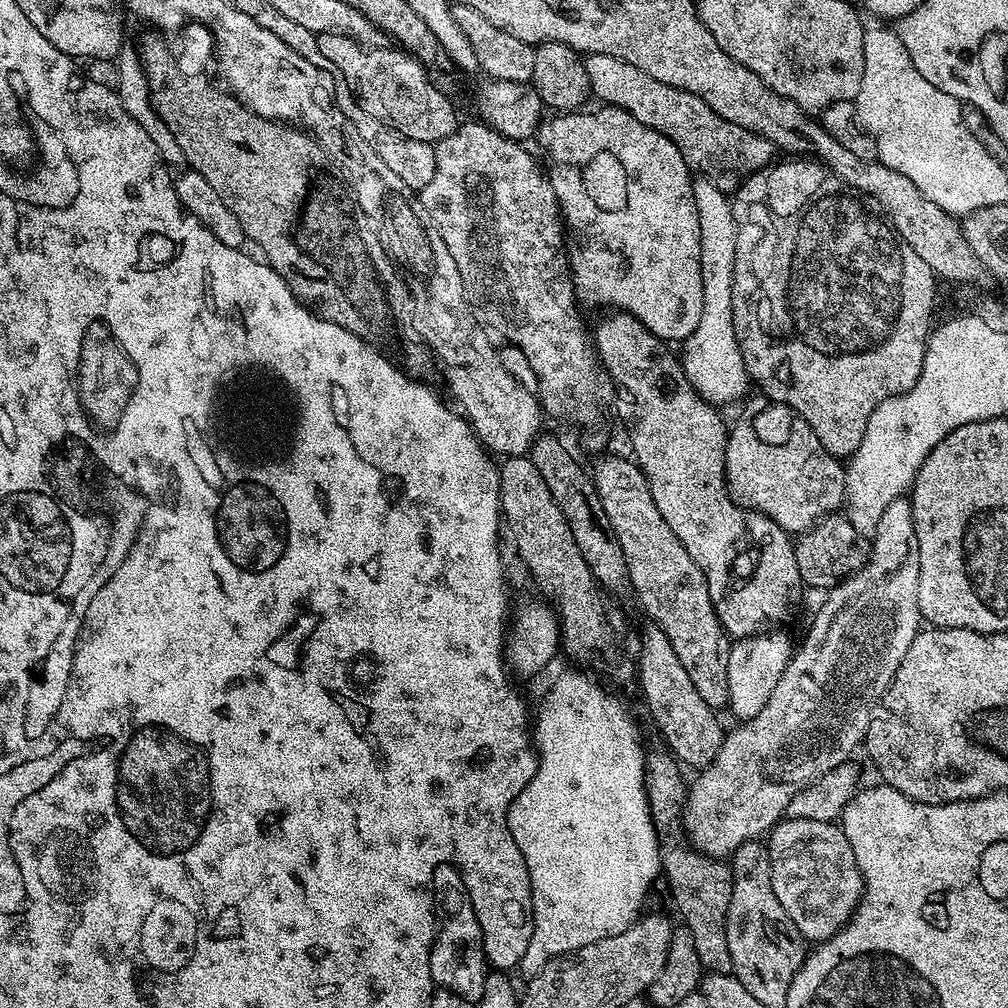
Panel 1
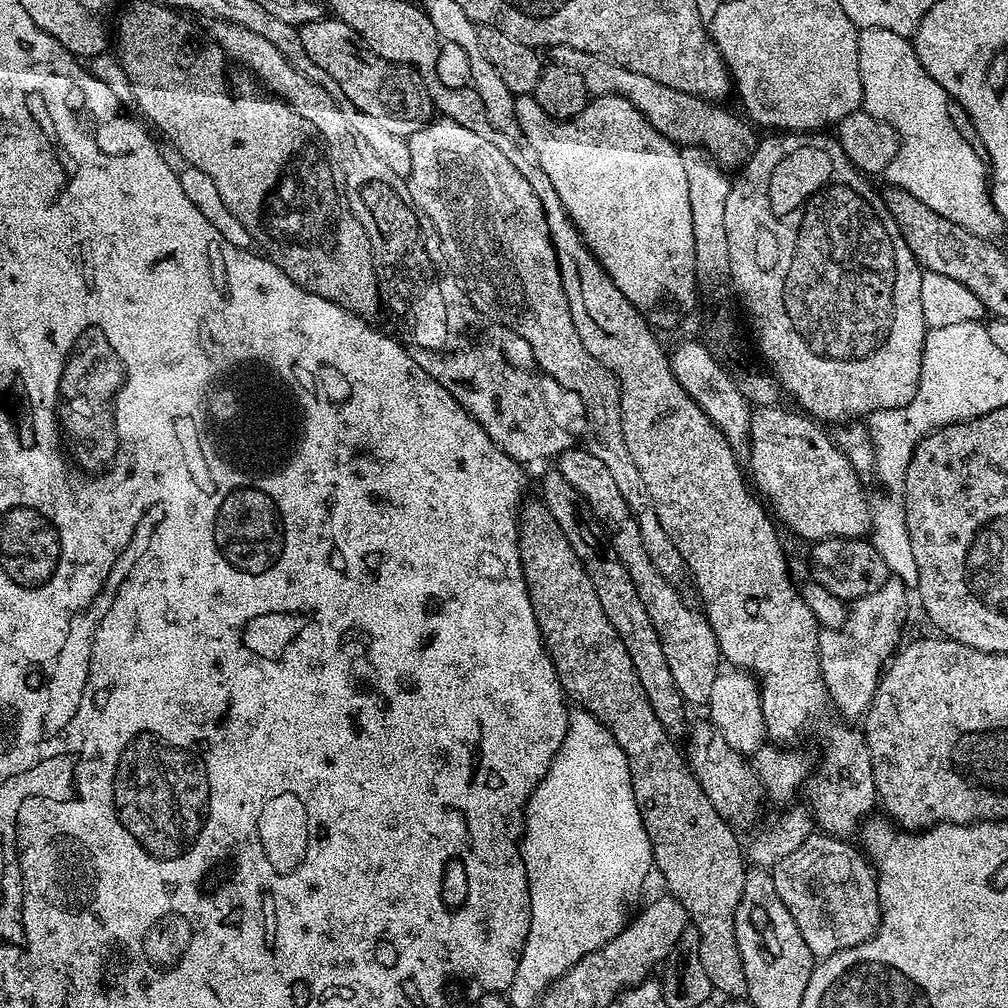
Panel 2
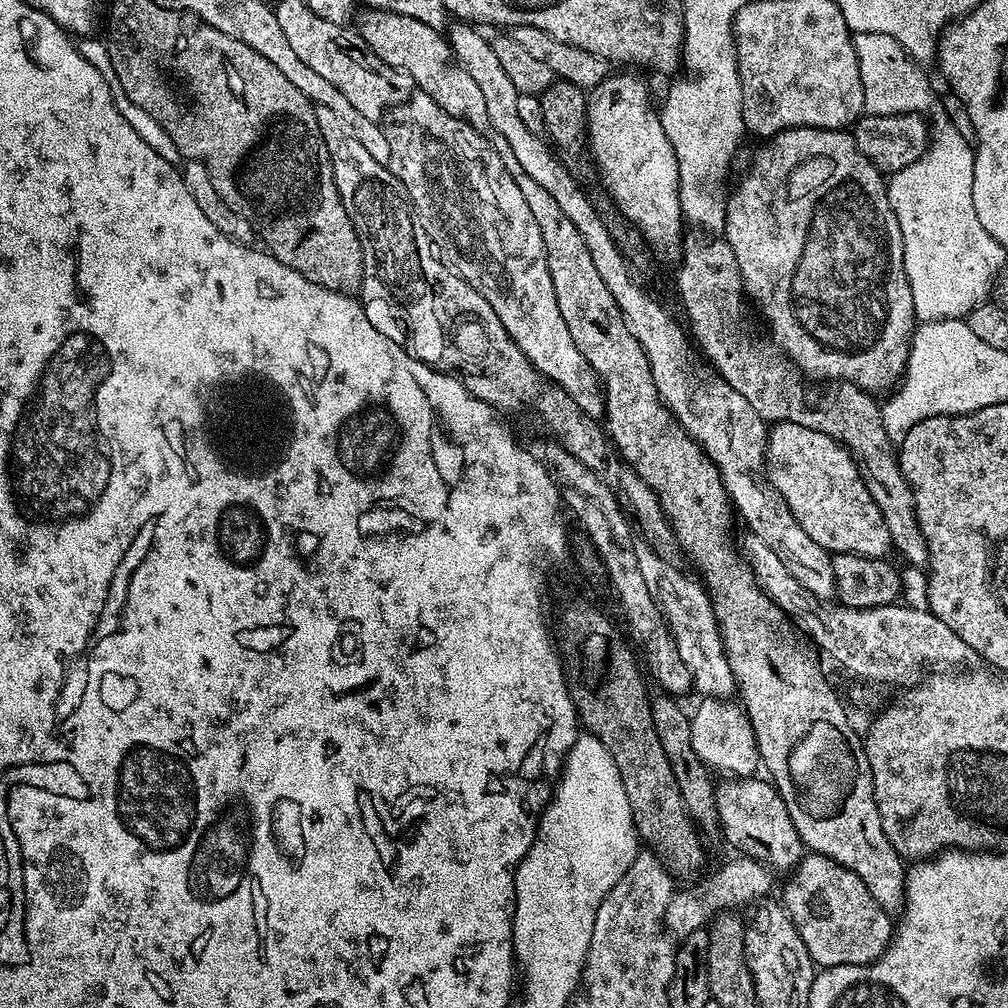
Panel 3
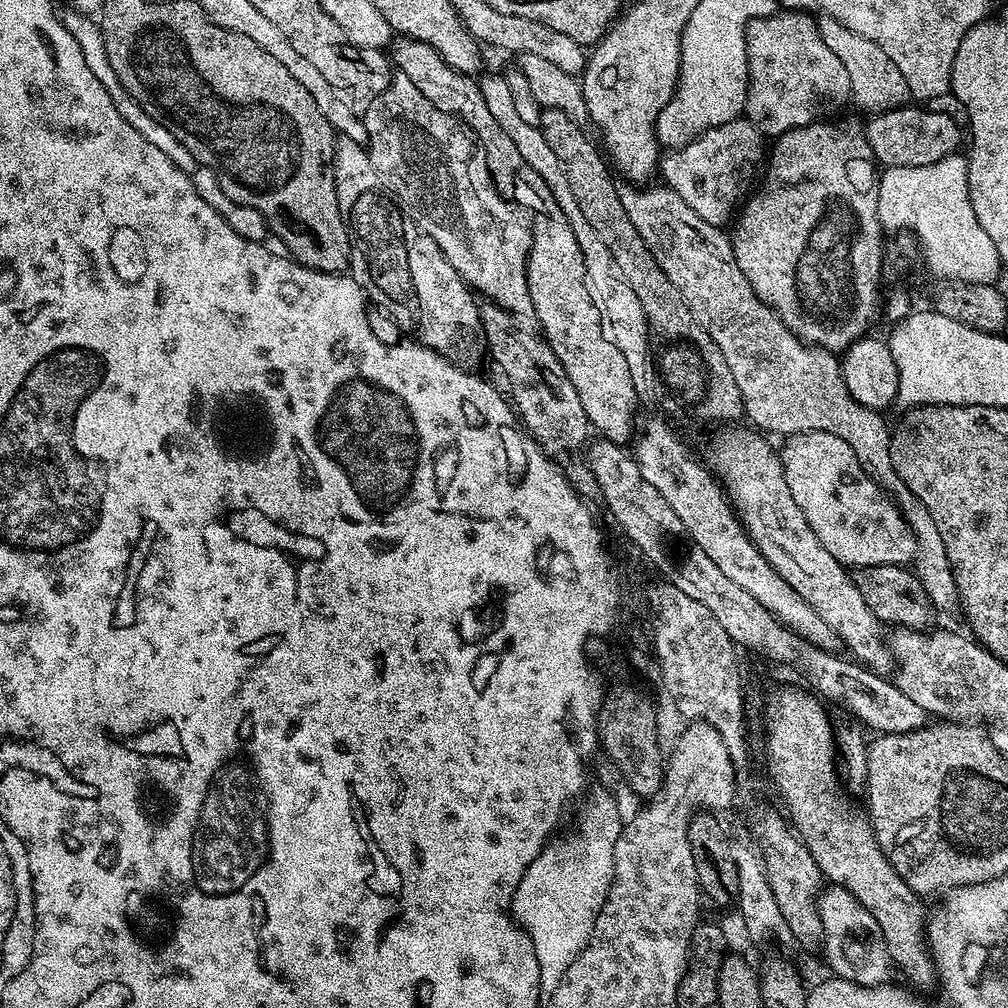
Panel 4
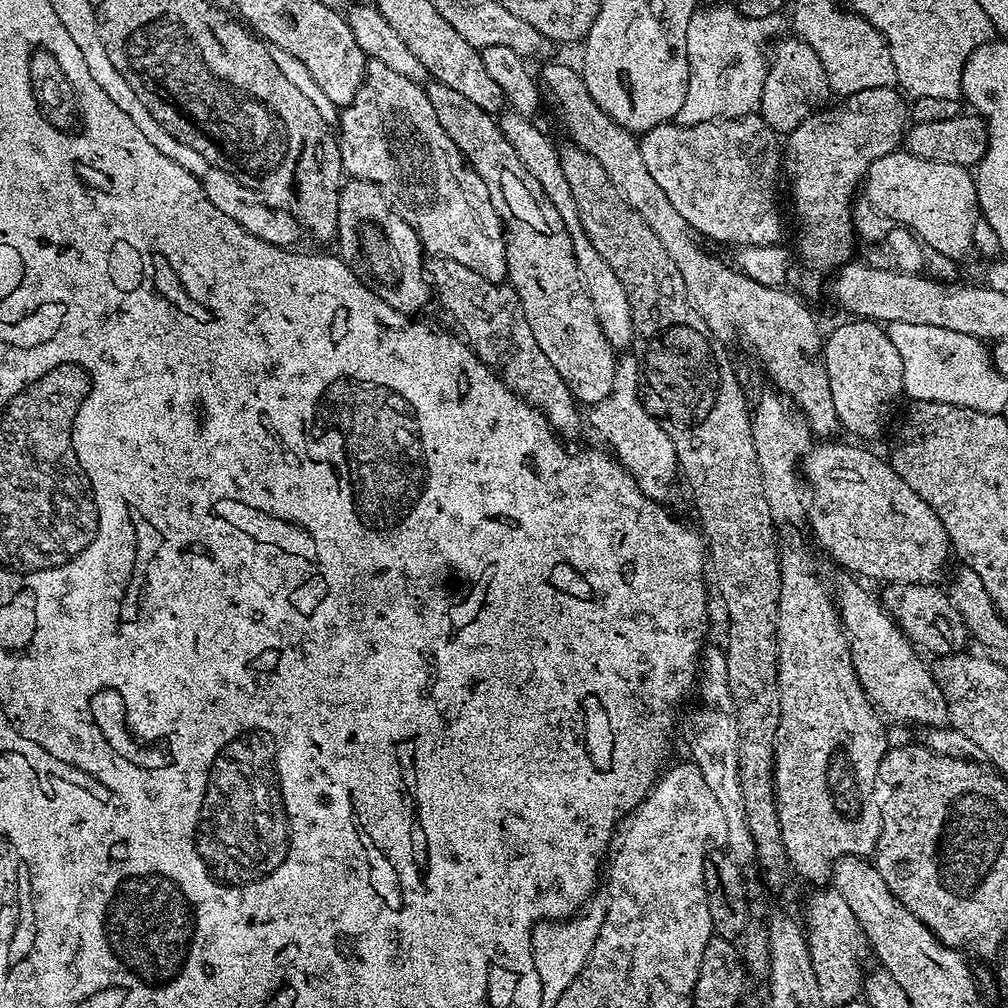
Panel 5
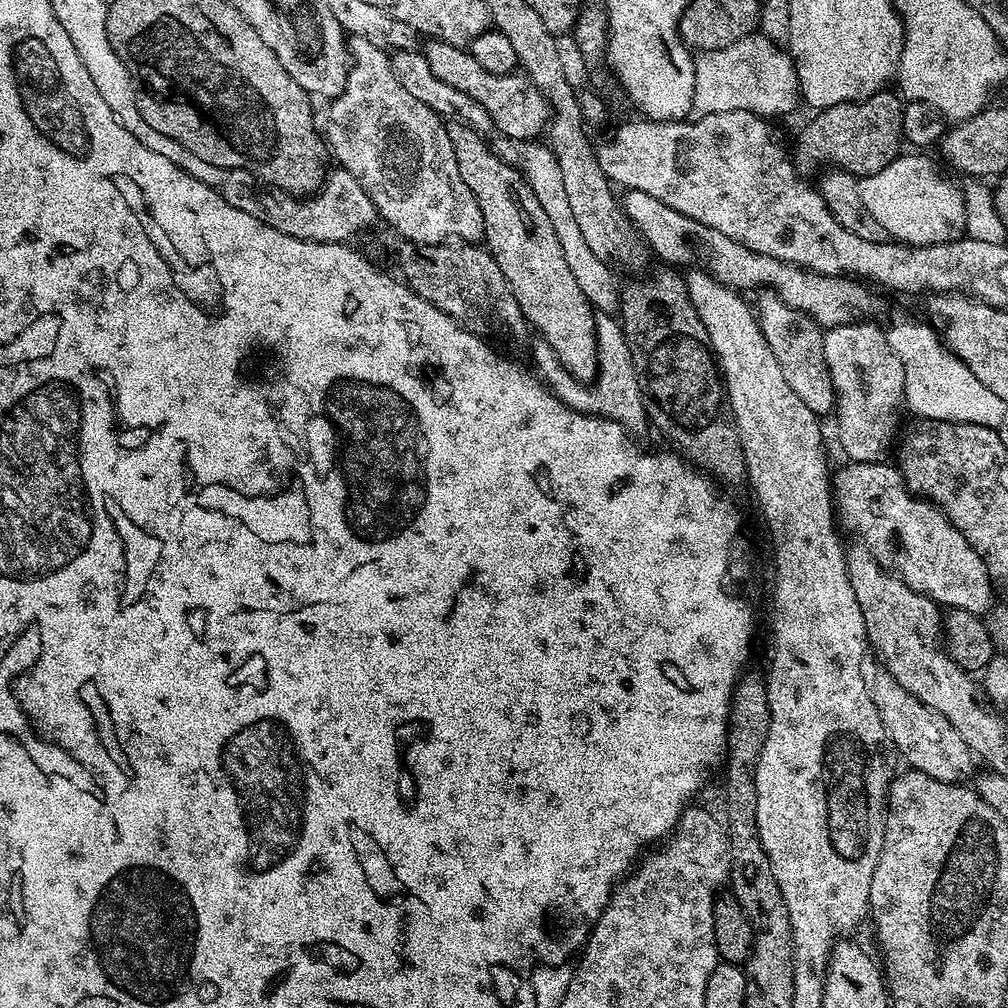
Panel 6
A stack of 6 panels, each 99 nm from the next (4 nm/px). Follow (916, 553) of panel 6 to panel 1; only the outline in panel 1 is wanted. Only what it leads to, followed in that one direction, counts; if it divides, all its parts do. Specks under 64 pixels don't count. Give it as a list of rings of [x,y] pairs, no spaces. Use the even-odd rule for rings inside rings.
[[[751,400],[728,433],[724,474],[733,497],[745,508],[769,516],[789,534],[806,532],[824,517],[839,513],[846,500],[845,465],[829,454],[826,446],[818,442],[818,434],[799,418],[793,419],[785,440],[777,444],[763,440],[756,433],[755,420],[764,404]]]

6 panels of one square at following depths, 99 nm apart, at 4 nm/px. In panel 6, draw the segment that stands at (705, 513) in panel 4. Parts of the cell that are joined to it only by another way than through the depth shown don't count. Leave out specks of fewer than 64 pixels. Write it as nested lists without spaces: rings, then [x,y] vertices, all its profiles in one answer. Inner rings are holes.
[[[612,314],[596,316],[596,378],[591,382],[581,381],[566,370],[566,366],[554,354],[554,350],[543,338],[537,339],[532,348],[532,360],[536,363],[535,371],[541,381],[556,397],[572,410],[587,416],[604,416],[607,420],[618,422],[629,433],[649,431],[650,421],[638,386],[634,362],[630,358],[630,346],[624,337],[624,325]]]

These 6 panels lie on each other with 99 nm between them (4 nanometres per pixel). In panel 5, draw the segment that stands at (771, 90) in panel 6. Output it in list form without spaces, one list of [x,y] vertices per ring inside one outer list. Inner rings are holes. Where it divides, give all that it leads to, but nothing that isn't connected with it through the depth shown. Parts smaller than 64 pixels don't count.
[[[720,4],[717,8],[706,8],[700,6],[696,13],[690,18],[690,26],[686,26],[686,58],[688,59],[688,89],[686,90],[686,102],[682,102],[682,110],[678,110],[678,114],[674,117],[675,123],[679,124],[681,128],[686,126],[694,126],[701,124],[704,120],[722,120],[725,118],[735,118],[738,116],[753,115],[760,106],[760,91],[766,82],[766,74],[768,73],[769,61],[766,59],[766,52],[764,56],[764,35],[768,32],[767,19],[763,20],[749,20],[746,16],[741,16],[736,11],[735,7]]]

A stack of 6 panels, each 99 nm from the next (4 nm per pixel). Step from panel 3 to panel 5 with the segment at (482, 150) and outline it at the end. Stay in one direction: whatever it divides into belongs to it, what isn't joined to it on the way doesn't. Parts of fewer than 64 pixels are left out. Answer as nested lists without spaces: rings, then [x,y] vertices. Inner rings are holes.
[[[367,61],[360,89],[356,91],[351,104],[343,105],[338,121],[340,160],[344,164],[345,173],[357,180],[369,180],[371,184],[377,184],[396,205],[404,221],[415,230],[429,253],[436,252],[432,254],[462,262],[462,266],[470,266],[470,270],[482,274],[482,278],[503,281],[508,274],[508,241],[504,222],[498,210],[494,210],[494,202],[490,202],[486,182],[482,182],[480,175],[465,160],[450,134],[442,130],[427,91],[420,87],[417,81],[402,74],[394,74],[394,70],[382,62]]]

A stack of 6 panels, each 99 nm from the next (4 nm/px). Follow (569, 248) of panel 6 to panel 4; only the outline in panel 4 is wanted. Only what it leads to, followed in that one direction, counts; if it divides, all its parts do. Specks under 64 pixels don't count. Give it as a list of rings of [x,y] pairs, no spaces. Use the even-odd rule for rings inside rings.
[[[481,75],[478,80],[482,98],[486,98],[486,106],[490,109],[491,116],[496,119],[498,126],[502,126],[502,130],[506,130],[506,135],[510,137],[510,142],[514,142],[518,154],[522,154],[522,158],[526,158],[526,163],[537,172],[538,178],[542,178],[542,182],[546,182],[546,186],[550,186],[550,194],[554,194],[554,202],[558,202],[558,210],[562,210],[562,214],[566,214],[566,218],[570,222],[570,230],[574,230],[574,238],[578,238],[578,246],[582,250],[588,293],[594,306],[600,311],[602,334],[610,342],[614,342],[614,346],[618,346],[618,350],[622,350],[622,354],[630,366],[632,381],[638,390],[642,381],[646,379],[646,374],[651,373],[654,368],[654,356],[650,351],[648,319],[642,310],[642,302],[638,302],[638,294],[634,294],[634,286],[630,286],[630,282],[626,282],[626,274],[622,274],[618,262],[614,262],[614,254],[610,254],[610,250],[606,250],[606,246],[602,243],[602,238],[598,238],[594,226],[590,226],[590,222],[586,222],[582,210],[578,210],[578,198],[574,198],[574,194],[570,190],[570,182],[566,182],[562,162],[558,162],[554,150],[550,150],[546,138],[542,138],[539,127],[525,122],[518,115],[518,109],[514,107],[514,94],[510,94],[507,75],[488,75],[492,76]]]

